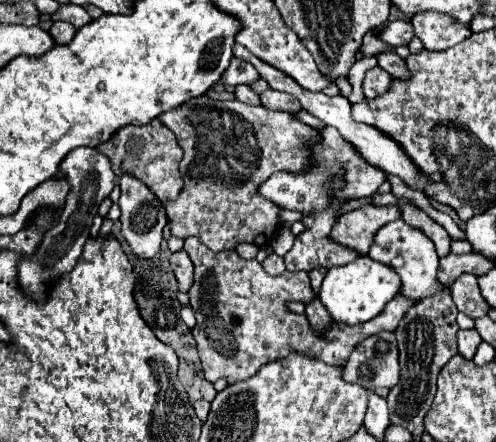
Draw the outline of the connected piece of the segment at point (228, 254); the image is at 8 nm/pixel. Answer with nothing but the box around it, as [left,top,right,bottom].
[184,238,414,386]

